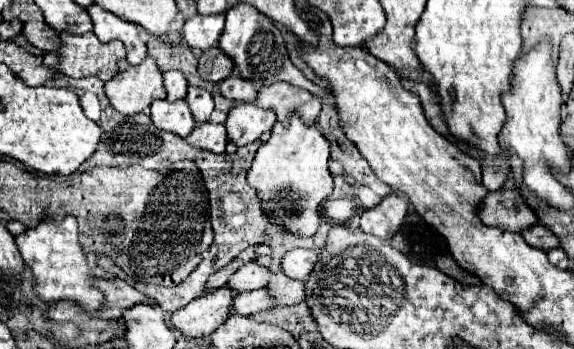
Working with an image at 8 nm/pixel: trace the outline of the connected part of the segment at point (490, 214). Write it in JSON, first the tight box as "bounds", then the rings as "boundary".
{"bounds":[479,189,537,233],"boundary":[[[499,189],[489,193],[479,205],[479,219],[487,227],[499,227],[503,231],[519,233],[537,223],[535,211],[525,203],[519,191]]]}

